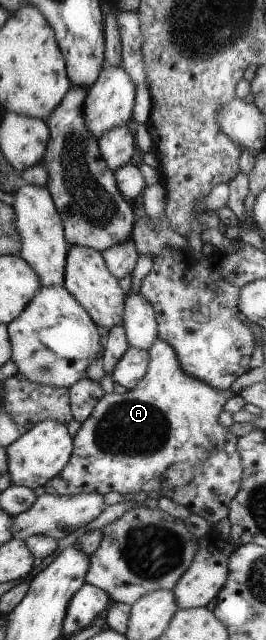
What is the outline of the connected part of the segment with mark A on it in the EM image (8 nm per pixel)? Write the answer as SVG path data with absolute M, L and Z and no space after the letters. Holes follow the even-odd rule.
M156 338L153 344L148 349L149 360L147 363L147 370L145 374L140 378L140 381L129 390L126 390L123 394L117 394L114 392L105 393L94 406L92 413L80 424L76 434L73 436L72 440L72 451L68 460L68 463L62 468L60 473L57 473L52 479L49 479L44 485L44 491L46 494L53 496L73 496L78 493L83 492L98 492L100 495L108 493L109 491L117 491L121 495L124 493L138 493L139 491L144 491L144 493L150 493L154 490L160 495L160 497L166 497L172 501L172 503L178 503L182 507L186 507L189 513L194 515L199 515L203 517L210 526L218 523L220 519L224 519L228 515L228 504L232 501L234 494L239 491L239 485L241 482L241 473L243 470L240 456L235 448L235 443L237 442L237 437L229 430L225 428L220 423L218 423L218 414L222 411L222 405L225 401L233 397L233 391L228 388L222 390L221 392L217 389L212 389L211 385L196 379L195 377L190 377L187 373L184 373L179 366L175 351L161 338ZM176 461L188 461L193 467L193 478L190 480L188 485L175 490L165 490L157 486L157 481L159 481L159 475L168 467L170 464Z

